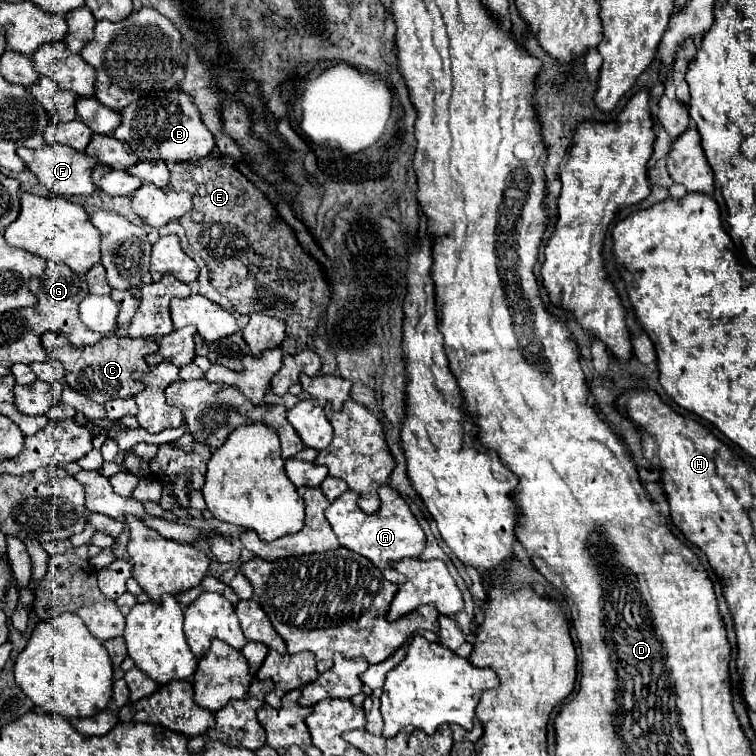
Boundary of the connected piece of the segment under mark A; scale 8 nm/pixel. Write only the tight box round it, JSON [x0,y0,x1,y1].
[325,484,425,572]

